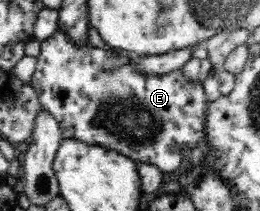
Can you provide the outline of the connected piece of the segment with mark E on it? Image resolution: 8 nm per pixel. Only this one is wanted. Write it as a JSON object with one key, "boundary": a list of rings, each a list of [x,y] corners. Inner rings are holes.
{"boundary":[[[57,31],[42,43],[29,84],[35,89],[41,106],[57,118],[67,139],[115,148],[115,151],[139,164],[153,163],[165,173],[174,172],[186,156],[181,152],[181,147],[193,149],[201,138],[205,138],[208,103],[203,84],[199,77],[189,81],[181,70],[167,75],[143,75],[134,71],[128,57],[120,53],[109,48],[95,48],[91,43],[83,50],[75,50],[69,40]]]}

